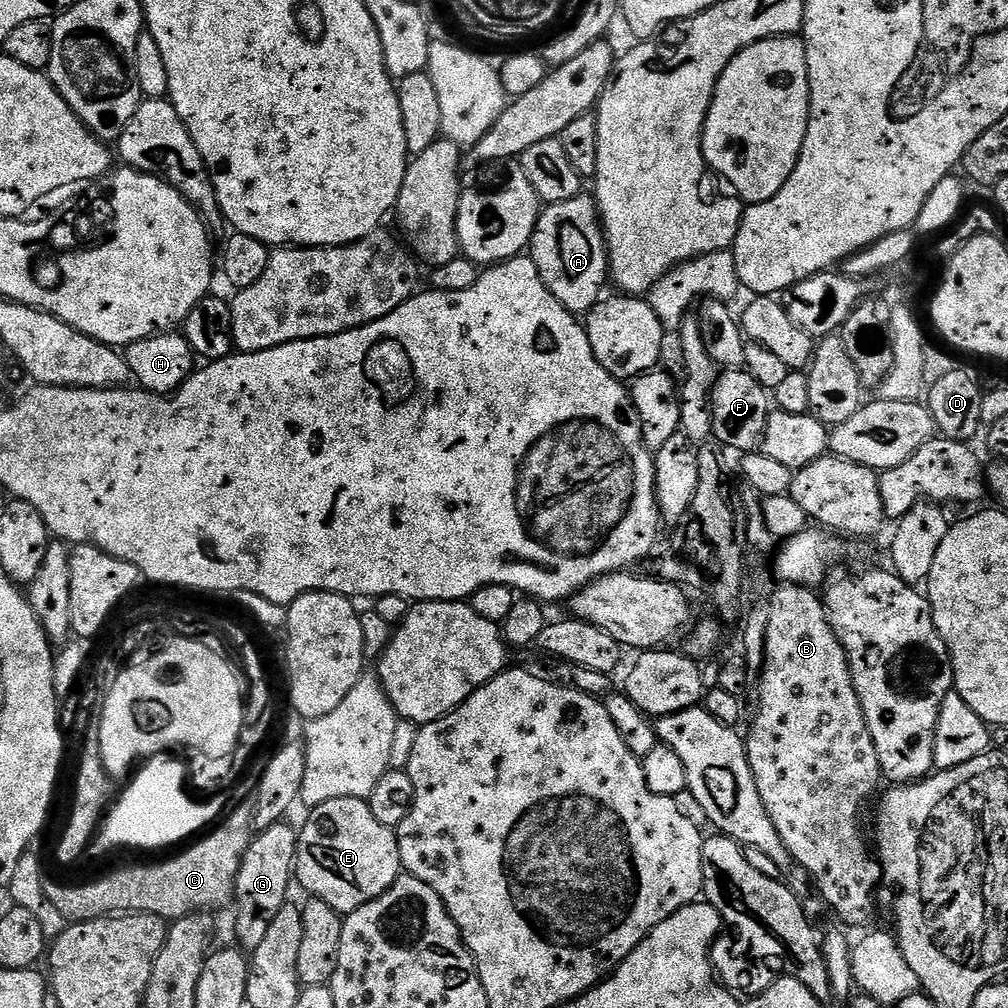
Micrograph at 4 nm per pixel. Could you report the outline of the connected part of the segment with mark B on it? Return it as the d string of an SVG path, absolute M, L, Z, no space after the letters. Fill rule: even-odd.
M781 583L779 587L780 589L777 592L773 591L771 593L772 605L770 606L769 630L766 631L764 669L758 677L760 701L756 704L756 717L752 720L752 729L746 732L748 761L758 786L758 792L762 794L766 814L770 814L770 822L774 822L786 850L790 850L793 861L799 867L807 870L809 877L814 881L815 889L817 886L825 902L841 916L839 919L845 925L864 924L876 912L876 887L879 889L882 884L879 859L870 851L869 841L868 844L864 841L864 832L860 829L860 811L863 810L864 803L872 795L874 795L873 797L877 795L876 787L879 786L880 780L882 781L878 750L874 750L874 738L870 738L870 730L866 726L864 711L860 705L858 694L854 690L852 671L848 665L848 655L844 652L840 639L834 634L834 630L830 626L823 599L813 589L805 588L803 584Z

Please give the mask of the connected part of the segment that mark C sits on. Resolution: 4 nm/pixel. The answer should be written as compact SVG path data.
M251 803L238 805L232 813L227 813L228 821L221 828L213 827L200 838L205 840L197 839L193 848L186 849L173 860L164 860L161 864L144 864L141 868L120 868L81 888L49 883L48 900L54 902L54 906L58 906L58 910L62 910L70 922L138 912L149 912L166 922L173 922L193 913L210 910L206 908L220 908L227 900L229 903L233 899L240 860L252 843L252 810Z

